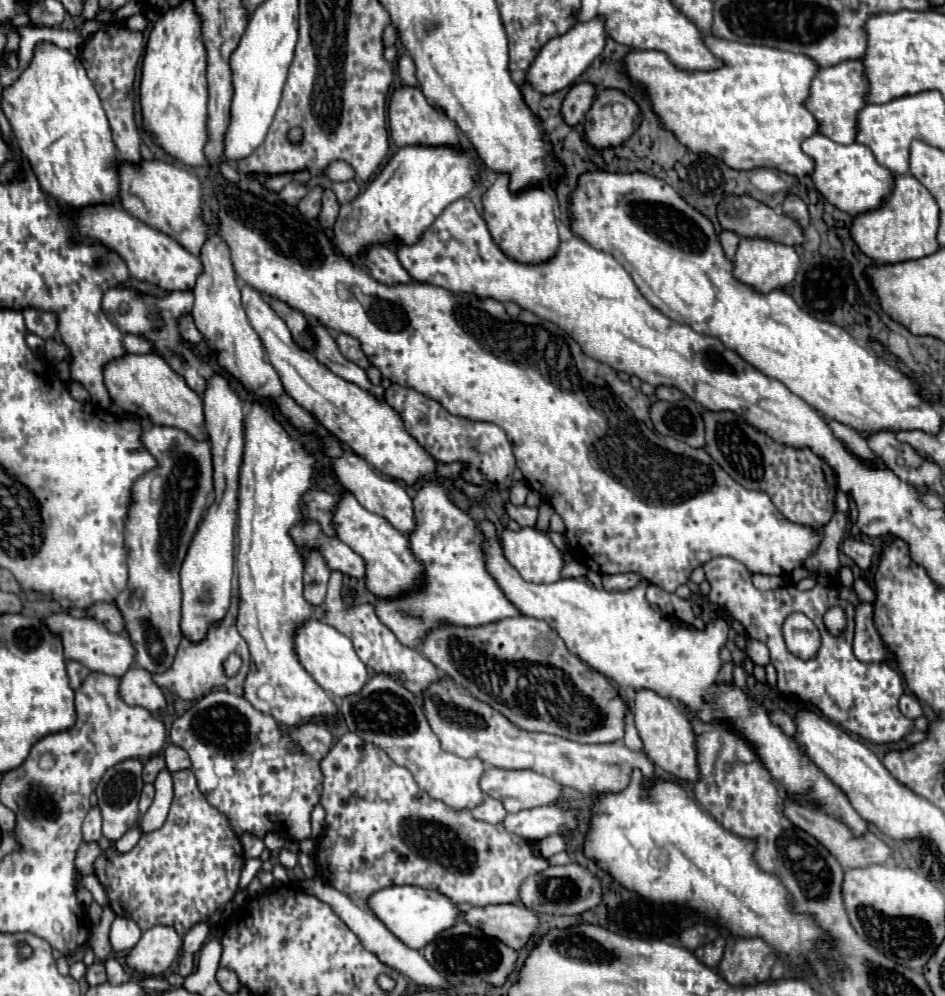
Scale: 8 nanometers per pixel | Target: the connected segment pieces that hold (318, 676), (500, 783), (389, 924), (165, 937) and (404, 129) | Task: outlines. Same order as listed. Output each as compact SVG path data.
M312 618L296 632L294 644L296 644L296 654L298 654L300 664L332 696L344 698L344 696L350 696L364 688L364 684L368 680L368 668L366 668L366 664L362 664L362 660L354 652L354 644L350 644L350 638L344 636L342 632L338 632L336 628Z
M488 768L482 776L482 792L500 800L506 812L520 812L562 800L562 784L534 770Z
M390 886L378 890L368 898L368 906L398 940L402 940L408 948L414 950L426 948L440 932L456 926L456 922L460 922L464 916L462 908L450 898L418 886Z
M154 926L146 930L140 942L130 950L126 962L138 974L158 976L166 972L182 952L182 936L172 926Z
M420 88L396 90L390 102L390 108L388 108L388 118L390 118L390 136L400 148L410 146L410 144L430 144L434 148L438 144L462 144L456 124L448 120L442 112L434 110L424 98Z

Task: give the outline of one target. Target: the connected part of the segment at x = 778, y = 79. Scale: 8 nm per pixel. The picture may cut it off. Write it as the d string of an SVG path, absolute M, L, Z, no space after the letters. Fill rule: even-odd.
M704 36L706 48L722 60L722 68L710 72L688 72L678 70L662 52L654 50L632 50L624 58L626 76L642 88L654 114L690 148L692 152L706 152L718 156L728 168L752 170L752 168L774 168L794 176L808 176L814 170L814 162L800 150L802 140L818 132L818 122L804 108L810 80L818 72L818 66L804 54L792 54L778 48L740 44L722 40L716 36Z

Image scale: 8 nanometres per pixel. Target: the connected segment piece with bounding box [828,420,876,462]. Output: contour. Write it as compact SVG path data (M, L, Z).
M828 420L828 424L830 424L834 436L840 438L852 454L856 454L858 458L862 458L862 460L866 460L866 462L874 462L874 460L876 460L876 456L872 454L870 446L866 444L866 440L864 440L858 432L854 432L852 428L846 428L844 424L838 424L836 420Z

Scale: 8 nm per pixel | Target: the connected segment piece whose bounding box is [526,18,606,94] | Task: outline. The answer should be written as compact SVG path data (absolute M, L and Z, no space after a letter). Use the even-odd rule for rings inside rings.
M594 18L590 22L576 22L564 36L548 40L526 72L526 84L530 84L540 94L554 94L570 84L590 66L590 62L602 52L606 42L604 18Z

